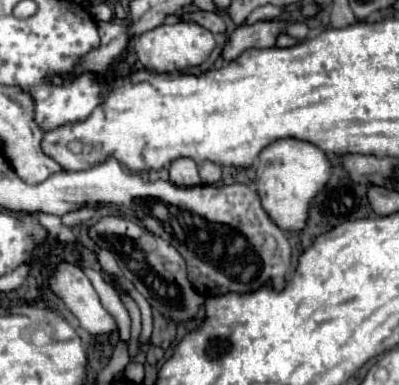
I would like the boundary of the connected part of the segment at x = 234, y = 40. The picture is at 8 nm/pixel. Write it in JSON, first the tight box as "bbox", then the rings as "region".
{"bbox":[222,22,286,62],"region":[[[256,22],[252,26],[238,26],[230,36],[228,44],[224,44],[222,58],[226,62],[236,60],[248,48],[272,48],[276,44],[276,36],[284,32],[286,22]]]}

